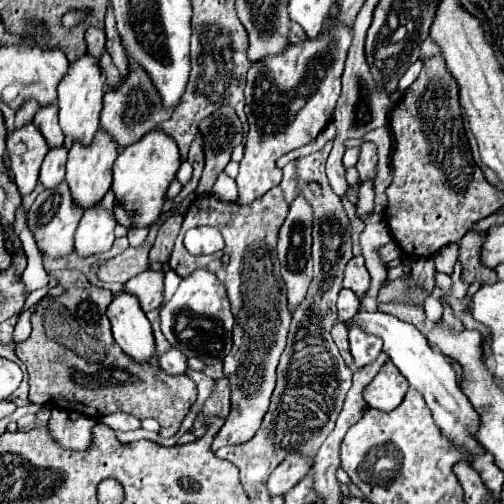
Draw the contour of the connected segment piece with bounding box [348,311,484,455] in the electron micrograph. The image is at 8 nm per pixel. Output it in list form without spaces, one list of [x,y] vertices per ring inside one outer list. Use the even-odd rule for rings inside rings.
[[[360,311],[352,321],[348,321],[348,325],[352,325],[352,323],[362,325],[368,333],[372,333],[384,341],[384,353],[392,359],[392,363],[408,379],[410,387],[414,387],[416,391],[420,391],[424,395],[428,407],[432,409],[434,421],[442,429],[442,433],[446,437],[450,437],[456,447],[468,449],[470,455],[482,455],[484,449],[472,437],[472,433],[478,429],[478,413],[472,409],[470,401],[462,395],[454,369],[446,363],[446,359],[440,353],[436,353],[428,347],[426,337],[414,325],[400,321],[394,315],[380,313],[380,311],[376,311],[376,313]]]

